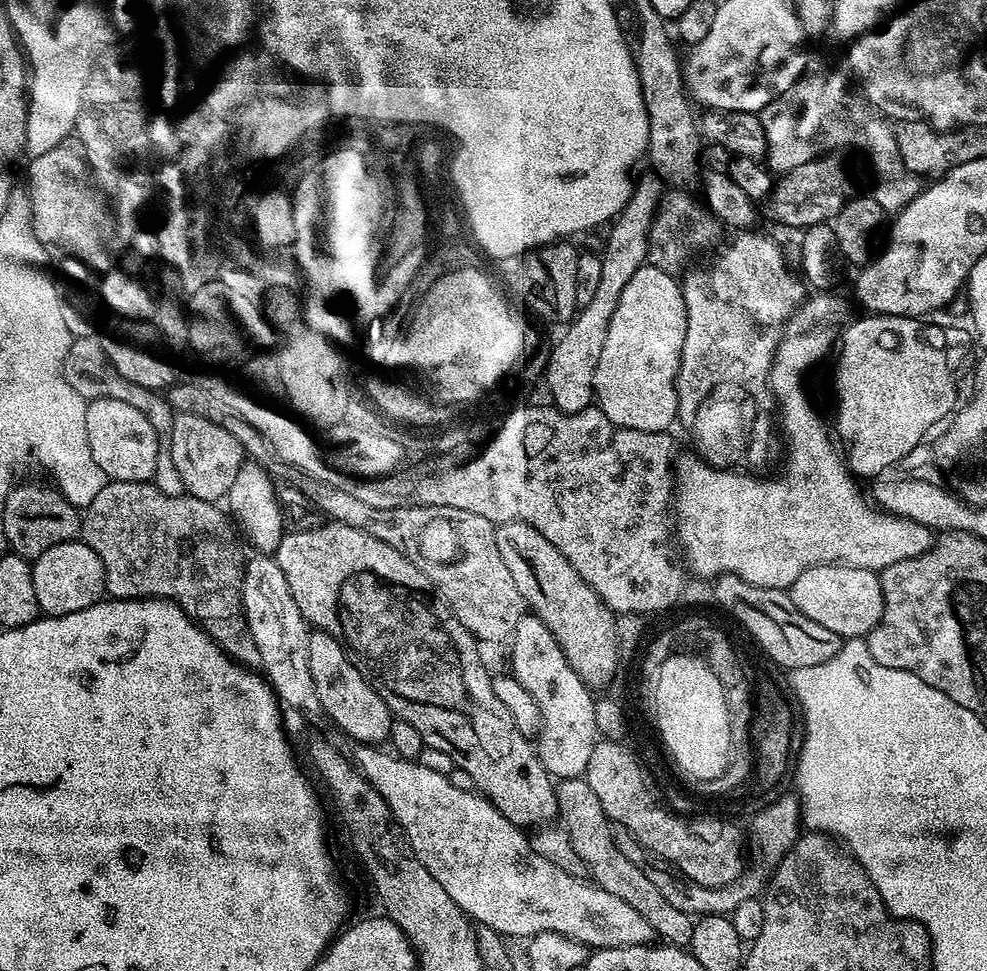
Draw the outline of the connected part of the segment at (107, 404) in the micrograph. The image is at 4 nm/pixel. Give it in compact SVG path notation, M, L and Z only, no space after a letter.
M98 398L87 401L86 410L86 438L90 442L90 454L94 454L94 462L102 466L108 480L122 482L148 482L156 472L156 459L160 456L158 434L150 426L150 422L134 406L127 402L118 402L118 398Z

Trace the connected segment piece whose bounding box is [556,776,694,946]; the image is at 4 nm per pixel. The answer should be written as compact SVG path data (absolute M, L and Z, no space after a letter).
M575 776L569 780L560 780L556 784L556 811L559 819L564 819L563 827L566 829L570 842L574 850L578 853L578 858L586 862L586 870L593 884L602 890L610 890L622 902L627 902L629 906L634 906L646 922L650 922L653 933L661 941L675 944L677 946L687 946L690 942L690 934L694 923L693 917L682 914L682 910L675 908L646 874L618 850L612 837L613 823L608 815L602 810L602 802L598 802L594 790L590 790L588 781Z

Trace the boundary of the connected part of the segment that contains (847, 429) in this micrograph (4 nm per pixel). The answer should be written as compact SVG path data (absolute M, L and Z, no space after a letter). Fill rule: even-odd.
M868 314L863 318L865 320L856 320L853 324L851 322L845 323L838 337L838 351L835 353L835 356L837 355L836 369L832 372L832 420L830 416L830 424L834 429L835 435L837 437L840 435L845 440L844 448L842 444L842 452L846 457L848 471L857 478L876 476L879 472L884 472L887 468L894 467L903 456L910 455L923 442L924 435L939 420L941 422L947 421L953 415L954 409L958 404L956 395L960 392L960 379L964 376L964 367L967 364L969 367L970 364L970 356L968 360L968 340L970 344L970 336L967 331L964 333L960 328L943 328L940 324L924 324L928 322L910 316L877 316Z

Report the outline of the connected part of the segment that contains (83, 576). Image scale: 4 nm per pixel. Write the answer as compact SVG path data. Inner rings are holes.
M80 540L50 547L32 564L34 594L43 615L65 616L94 605L105 595L105 568L88 544Z

